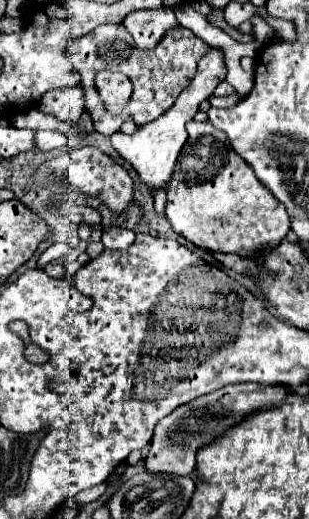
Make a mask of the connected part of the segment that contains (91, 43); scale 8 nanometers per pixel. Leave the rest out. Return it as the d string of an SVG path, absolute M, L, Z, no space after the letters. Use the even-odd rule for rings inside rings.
M122 23L116 25L100 25L82 39L76 39L68 47L68 57L74 65L74 69L82 75L82 89L86 93L86 109L90 111L94 119L96 131L102 135L112 135L120 129L120 125L126 119L134 119L136 125L144 125L148 121L158 119L164 111L168 111L174 103L174 99L190 85L190 79L194 79L194 71L198 67L198 51L200 59L206 51L210 51L210 45L206 45L202 39L198 39L190 29L176 27L176 33L168 33L168 39L162 39L158 45L158 55L144 55L134 47L134 41L126 27ZM100 71L118 71L124 73L134 87L134 95L130 97L130 103L114 115L106 103L102 103L94 77Z

